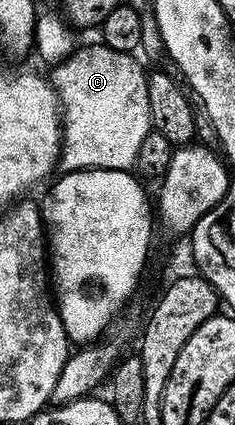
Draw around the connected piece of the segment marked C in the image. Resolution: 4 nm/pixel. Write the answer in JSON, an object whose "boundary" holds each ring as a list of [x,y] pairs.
{"boundary":[[[105,43],[79,47],[53,67],[50,82],[58,95],[63,120],[59,169],[72,171],[130,170],[145,138],[151,133],[147,73],[131,54],[116,52]]]}

